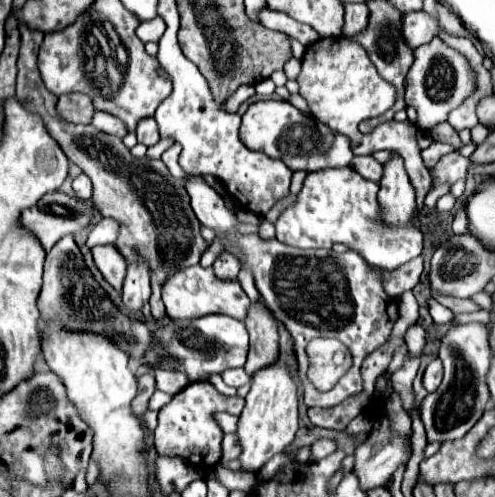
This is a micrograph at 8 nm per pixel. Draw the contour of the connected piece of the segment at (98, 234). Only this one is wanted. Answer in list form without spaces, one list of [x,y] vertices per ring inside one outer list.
[[[103,217],[89,233],[87,237],[87,247],[95,247],[95,245],[105,245],[105,243],[115,243],[115,237],[119,233],[119,223],[115,223],[115,219],[107,219]]]

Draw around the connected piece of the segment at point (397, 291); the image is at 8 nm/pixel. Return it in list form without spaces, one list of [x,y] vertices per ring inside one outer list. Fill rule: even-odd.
[[[417,257],[411,263],[399,267],[399,271],[383,271],[383,287],[387,287],[387,295],[401,297],[401,293],[411,291],[423,273],[423,259]]]

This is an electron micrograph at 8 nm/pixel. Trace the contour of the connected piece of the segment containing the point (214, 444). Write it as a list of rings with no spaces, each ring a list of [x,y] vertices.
[[[191,383],[179,391],[171,403],[167,403],[158,414],[158,423],[154,430],[154,446],[157,453],[171,459],[181,459],[199,469],[211,469],[219,463],[223,431],[215,421],[215,413],[227,411],[239,415],[245,401],[241,397],[225,397],[211,383]]]

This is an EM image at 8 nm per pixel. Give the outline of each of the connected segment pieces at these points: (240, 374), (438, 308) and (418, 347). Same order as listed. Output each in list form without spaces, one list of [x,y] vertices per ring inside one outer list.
[[[227,369],[225,373],[221,373],[223,381],[231,387],[241,387],[241,385],[247,385],[251,381],[251,377],[245,373],[245,369]]]
[[[427,299],[427,305],[429,305],[429,313],[431,313],[431,317],[433,317],[435,323],[451,323],[453,321],[455,315],[451,313],[451,309],[443,307],[435,299]]]
[[[413,323],[409,325],[407,333],[405,333],[405,339],[407,339],[407,347],[413,355],[421,355],[423,353],[423,347],[425,347],[425,331],[419,323]]]

